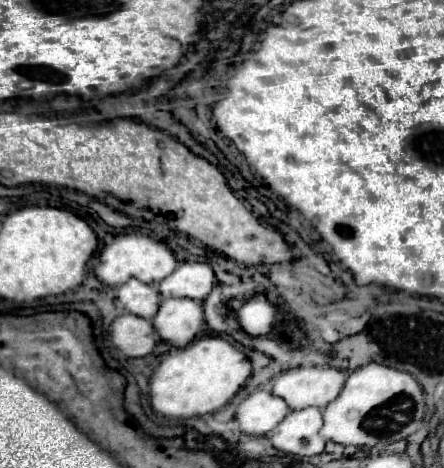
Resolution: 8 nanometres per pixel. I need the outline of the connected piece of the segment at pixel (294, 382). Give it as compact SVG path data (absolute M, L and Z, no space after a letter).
M300 366L274 378L272 394L286 400L290 410L308 406L324 408L330 400L338 398L348 372L332 366Z

